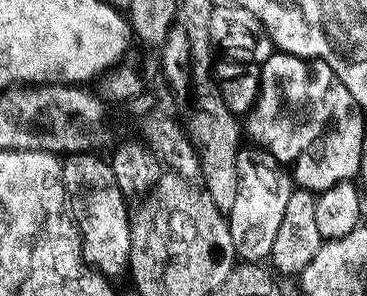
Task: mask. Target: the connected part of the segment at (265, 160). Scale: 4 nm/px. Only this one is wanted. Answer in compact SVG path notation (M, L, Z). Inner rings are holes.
M242 148L237 152L237 190L228 207L230 210L227 210L227 221L238 259L257 264L269 257L271 244L275 244L279 223L283 220L283 212L287 209L287 200L291 200L295 183L288 169L274 162L266 150L252 149Z

